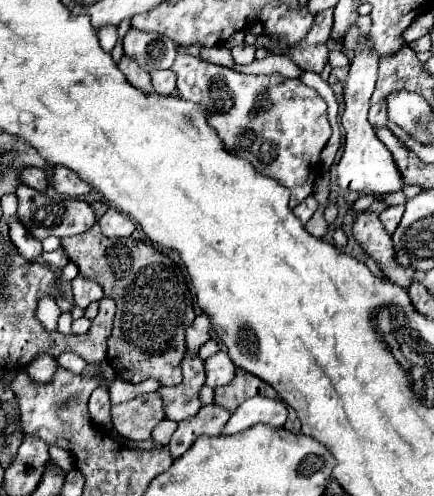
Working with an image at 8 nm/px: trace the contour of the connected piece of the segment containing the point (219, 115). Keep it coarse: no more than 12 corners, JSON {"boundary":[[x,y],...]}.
{"boundary":[[188,54],[170,70],[226,150],[312,194],[330,138],[302,80]]}

